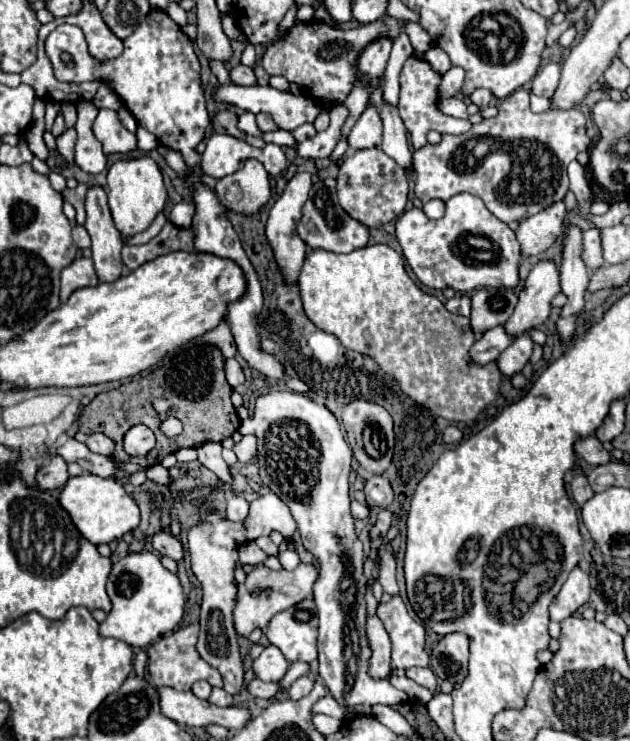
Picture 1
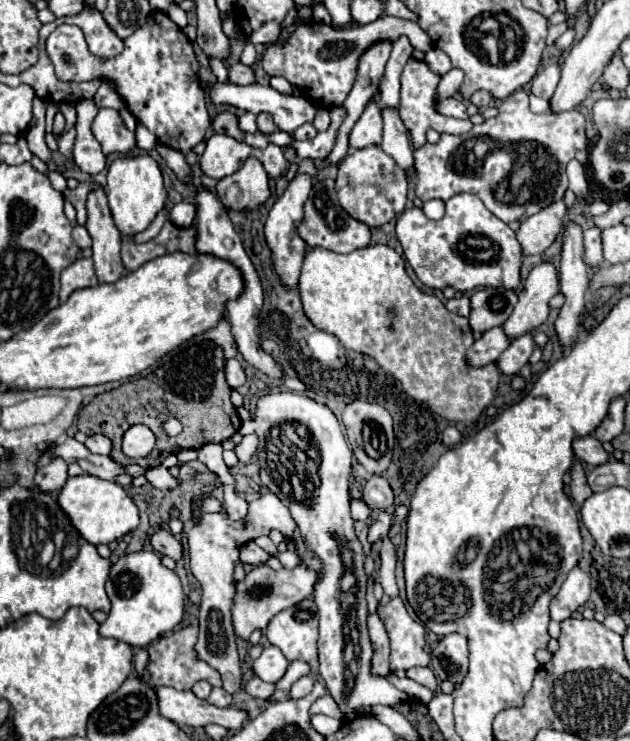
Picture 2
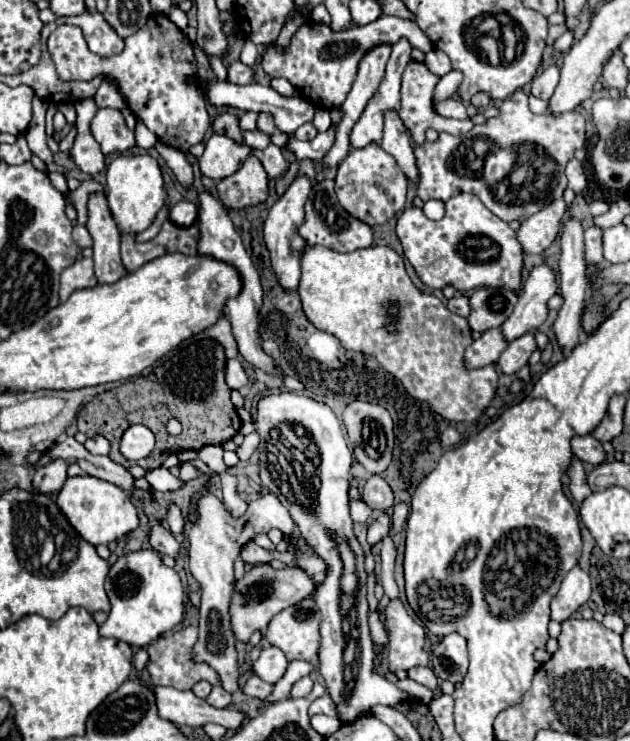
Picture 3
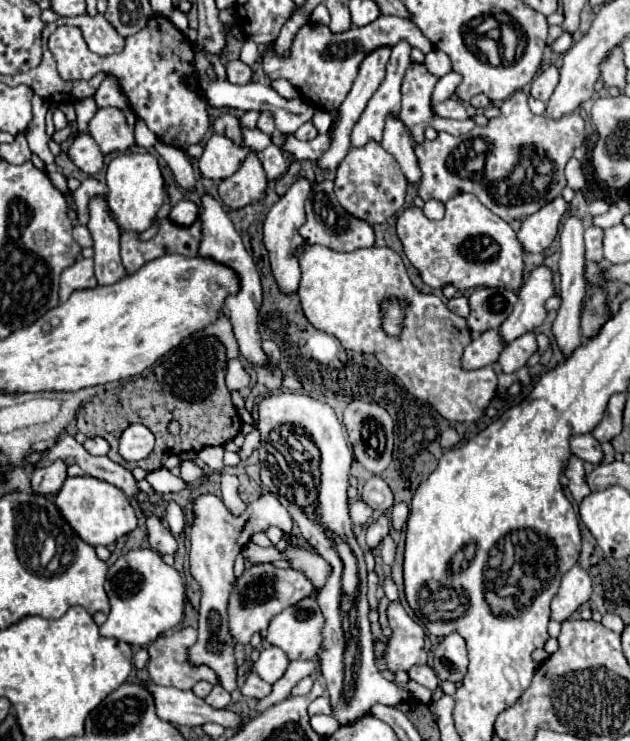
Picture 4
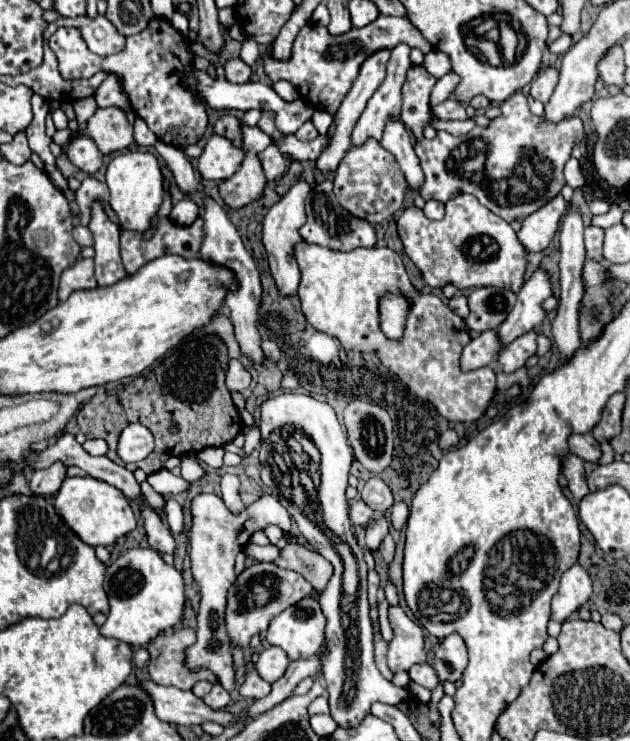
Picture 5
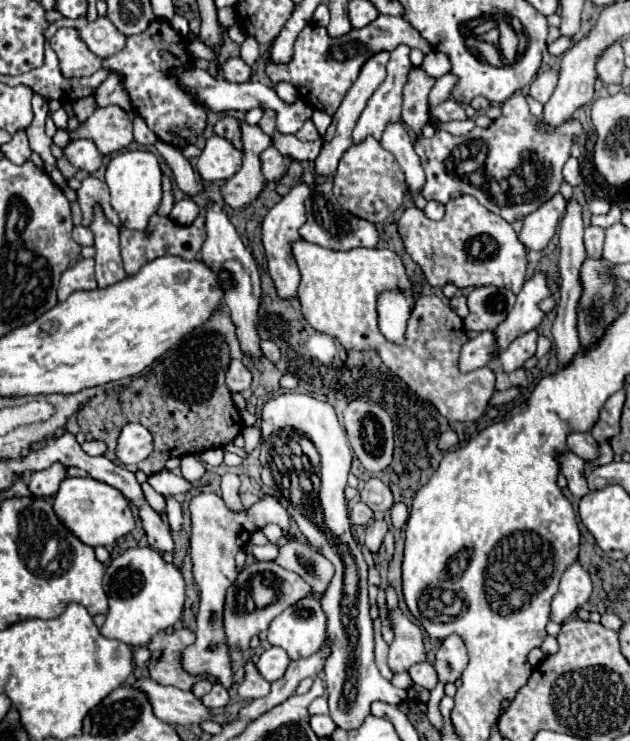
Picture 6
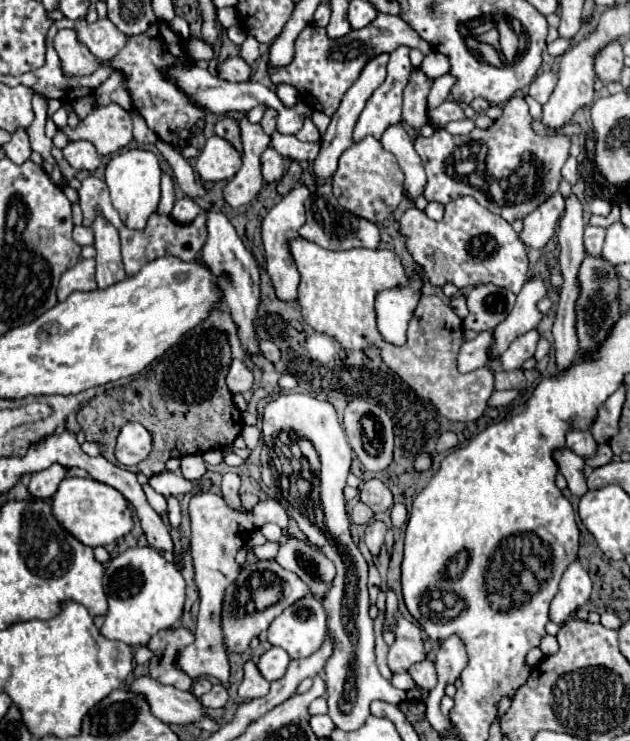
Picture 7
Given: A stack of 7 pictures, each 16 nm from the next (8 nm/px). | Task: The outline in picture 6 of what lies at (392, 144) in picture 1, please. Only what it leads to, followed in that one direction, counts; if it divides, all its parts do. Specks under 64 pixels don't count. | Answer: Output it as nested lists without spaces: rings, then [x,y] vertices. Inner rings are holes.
[[[402,122],[390,124],[384,130],[384,136],[380,142],[388,152],[392,152],[396,156],[402,172],[406,174],[408,194],[418,196],[422,192],[422,186],[424,186],[424,170],[422,170],[420,158],[414,152],[414,142],[408,136],[408,132],[404,130]]]

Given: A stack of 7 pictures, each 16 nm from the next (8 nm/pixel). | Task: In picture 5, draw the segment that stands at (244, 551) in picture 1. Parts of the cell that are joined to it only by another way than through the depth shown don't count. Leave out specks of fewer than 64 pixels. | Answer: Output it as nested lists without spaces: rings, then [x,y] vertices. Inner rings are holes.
[[[248,544],[244,548],[244,554],[254,558],[256,562],[274,562],[278,558],[278,546],[276,544],[268,544],[268,546],[256,546],[256,544]]]

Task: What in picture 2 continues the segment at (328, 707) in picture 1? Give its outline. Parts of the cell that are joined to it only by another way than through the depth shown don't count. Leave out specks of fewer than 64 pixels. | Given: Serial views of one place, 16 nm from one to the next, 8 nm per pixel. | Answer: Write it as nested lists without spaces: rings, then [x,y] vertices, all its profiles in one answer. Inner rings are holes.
[[[330,694],[318,698],[312,706],[310,706],[310,714],[326,714],[326,716],[334,716],[338,718],[340,716],[340,710],[338,710],[338,704],[332,700]]]

